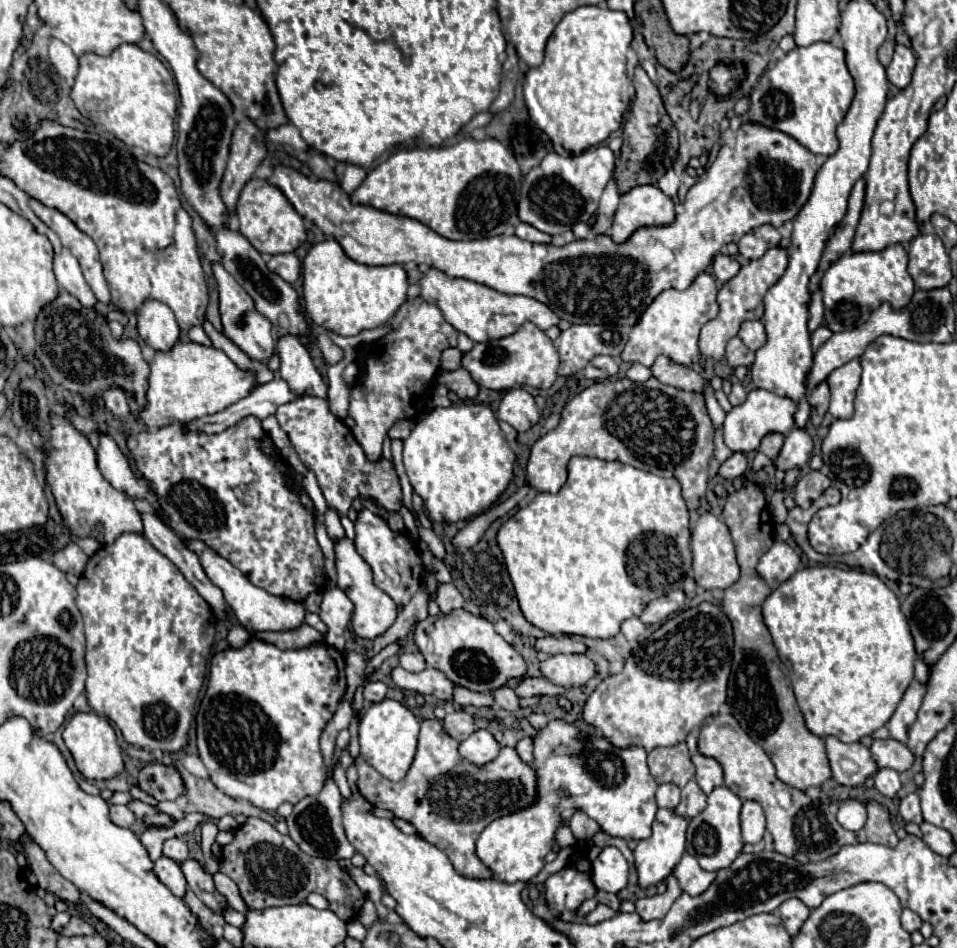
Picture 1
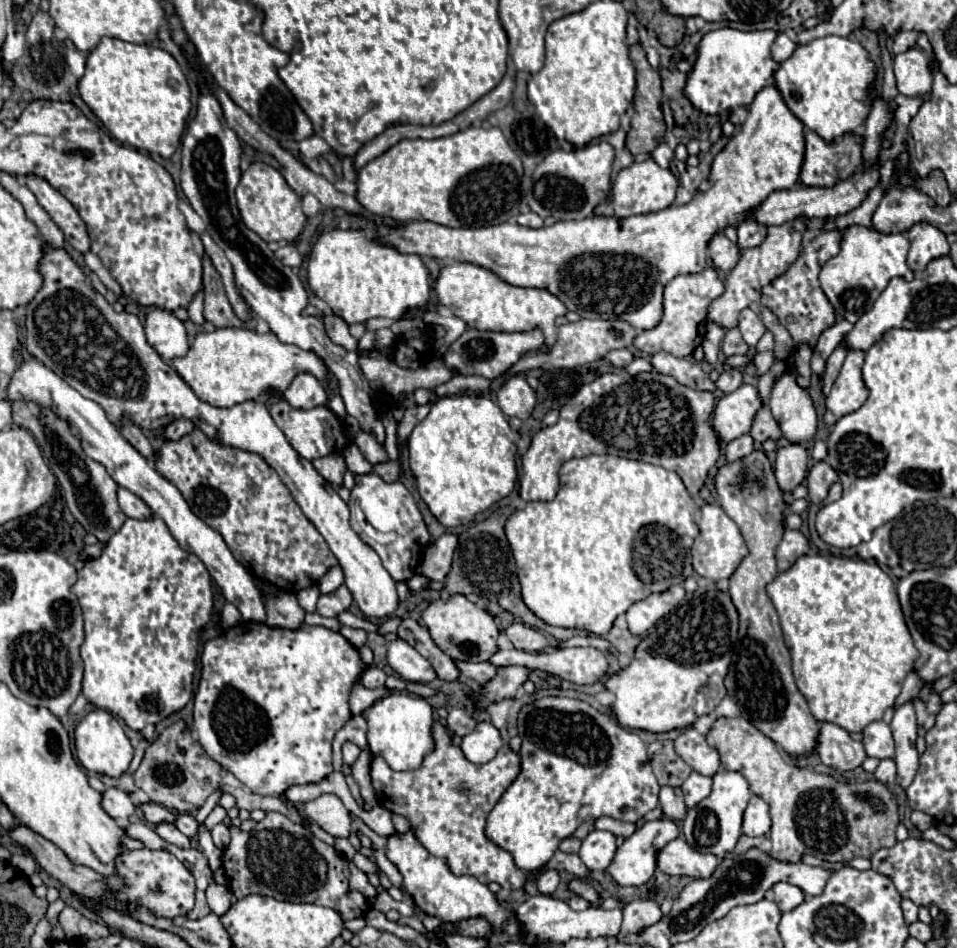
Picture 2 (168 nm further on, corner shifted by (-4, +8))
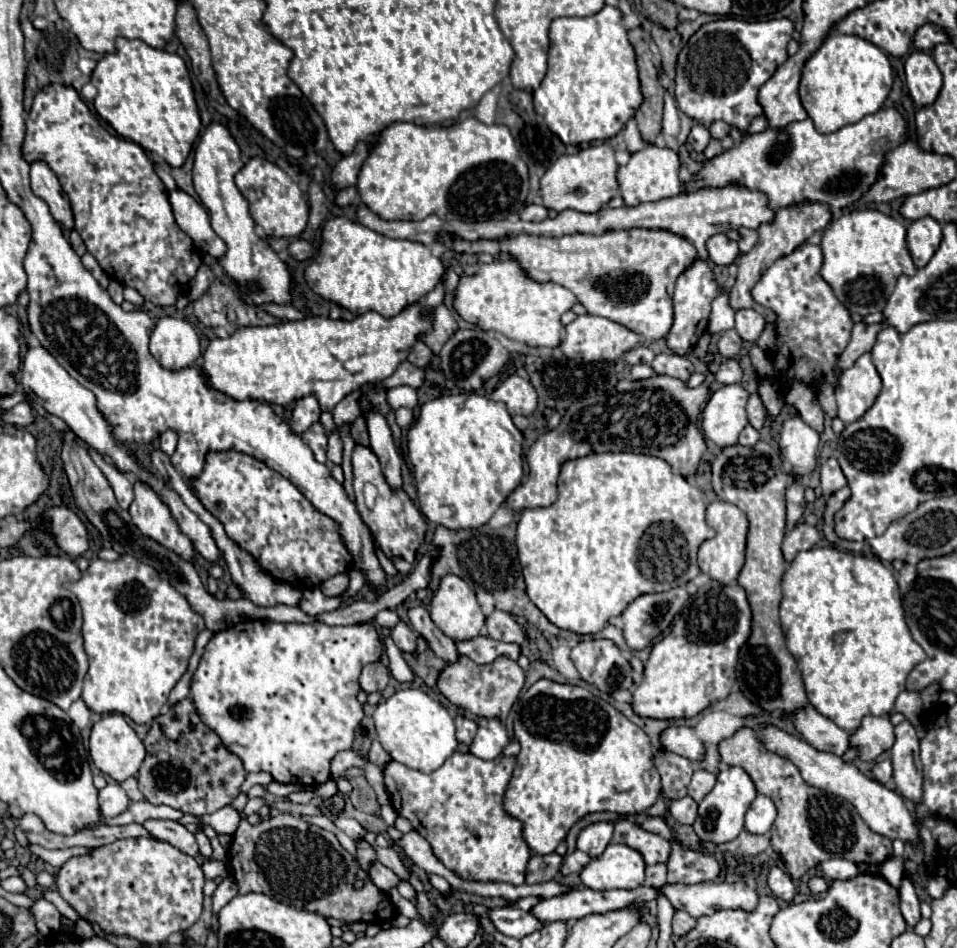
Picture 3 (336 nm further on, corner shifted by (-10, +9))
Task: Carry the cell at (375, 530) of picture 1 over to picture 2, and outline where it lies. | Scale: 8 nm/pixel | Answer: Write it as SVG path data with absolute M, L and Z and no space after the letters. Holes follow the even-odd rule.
M366 473L366 475L356 475L354 477L354 487L350 491L350 501L348 501L348 507L350 507L350 513L352 513L352 527L354 531L362 537L362 541L366 541L382 559L382 565L384 569L390 573L390 577L394 581L406 581L408 577L414 575L418 563L420 563L420 553L424 553L428 541L430 541L430 535L428 535L428 529L422 521L422 515L412 499L412 495L408 493L408 489L400 483L400 481L394 481L394 483L386 483L382 477L378 477L376 473ZM356 501L360 503L368 523L378 529L378 531L392 531L396 533L396 539L388 545L380 545L376 541L372 541L362 529L360 525L356 523L356 515L354 515L354 509L356 509Z

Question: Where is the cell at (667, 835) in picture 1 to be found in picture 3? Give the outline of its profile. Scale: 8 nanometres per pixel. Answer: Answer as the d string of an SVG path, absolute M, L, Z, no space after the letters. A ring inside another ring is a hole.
M610 844L602 858L590 860L580 872L580 878L592 890L630 890L644 882L644 870L646 862L638 850L626 844Z

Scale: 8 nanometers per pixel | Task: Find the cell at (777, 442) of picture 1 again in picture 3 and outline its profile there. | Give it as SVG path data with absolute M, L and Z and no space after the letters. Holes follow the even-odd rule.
M752 394L752 396L750 396L746 410L748 410L748 420L750 420L750 424L752 424L756 430L762 430L764 424L766 424L766 406L764 406L760 394Z

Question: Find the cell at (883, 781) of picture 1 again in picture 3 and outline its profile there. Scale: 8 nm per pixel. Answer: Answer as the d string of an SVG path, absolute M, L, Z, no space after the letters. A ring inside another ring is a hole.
M886 758L884 762L880 762L880 764L876 764L874 768L872 768L872 774L874 774L874 778L878 780L878 782L882 782L882 784L888 784L890 780L892 780L892 760L890 758Z

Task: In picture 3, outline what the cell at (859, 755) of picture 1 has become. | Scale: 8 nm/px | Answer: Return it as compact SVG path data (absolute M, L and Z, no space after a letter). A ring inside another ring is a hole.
M810 704L806 708L794 712L792 720L794 720L796 730L804 736L804 740L822 752L844 756L846 750L850 748L848 732L842 730L840 726L836 726L830 718L822 716Z

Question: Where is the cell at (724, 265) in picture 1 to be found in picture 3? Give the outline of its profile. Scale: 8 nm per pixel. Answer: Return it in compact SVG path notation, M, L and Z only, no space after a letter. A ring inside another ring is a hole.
M714 234L708 242L708 254L710 260L718 266L730 266L736 262L740 250L738 250L738 242L730 240L726 234Z

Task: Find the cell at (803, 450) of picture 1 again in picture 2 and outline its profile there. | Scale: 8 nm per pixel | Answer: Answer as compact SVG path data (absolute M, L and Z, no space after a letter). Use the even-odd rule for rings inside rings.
M792 443L778 449L774 469L780 491L782 493L794 491L806 477L806 469L808 469L806 449L802 445L792 445Z

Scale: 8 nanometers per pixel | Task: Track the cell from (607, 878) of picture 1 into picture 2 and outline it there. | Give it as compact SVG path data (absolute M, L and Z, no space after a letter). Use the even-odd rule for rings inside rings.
M590 831L582 839L582 847L578 851L582 863L592 871L606 871L614 853L616 853L616 837L610 831Z

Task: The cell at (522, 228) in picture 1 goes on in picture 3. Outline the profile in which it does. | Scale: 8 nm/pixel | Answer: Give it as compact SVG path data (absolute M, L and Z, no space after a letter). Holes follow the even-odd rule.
M530 204L526 206L522 212L520 212L520 218L522 220L530 220L530 222L542 222L548 218L548 210L544 206L536 206L536 204Z

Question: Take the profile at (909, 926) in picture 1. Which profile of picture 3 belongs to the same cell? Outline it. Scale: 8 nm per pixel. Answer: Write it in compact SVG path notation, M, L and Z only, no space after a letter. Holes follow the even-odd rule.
M904 878L900 886L900 910L902 910L906 924L914 928L916 922L920 920L920 900L914 890L914 884L908 878Z

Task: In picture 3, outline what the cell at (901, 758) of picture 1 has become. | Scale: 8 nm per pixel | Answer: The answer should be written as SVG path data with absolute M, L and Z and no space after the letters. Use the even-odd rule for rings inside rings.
M866 716L862 726L850 734L850 746L860 748L860 760L876 760L894 746L894 726L888 716Z

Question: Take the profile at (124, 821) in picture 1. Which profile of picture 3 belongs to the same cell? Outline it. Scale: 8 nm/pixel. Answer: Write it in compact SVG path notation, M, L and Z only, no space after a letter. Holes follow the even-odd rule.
M108 784L106 788L102 788L98 794L98 802L100 802L102 816L106 816L106 818L114 818L130 806L130 798L120 788L120 784Z

